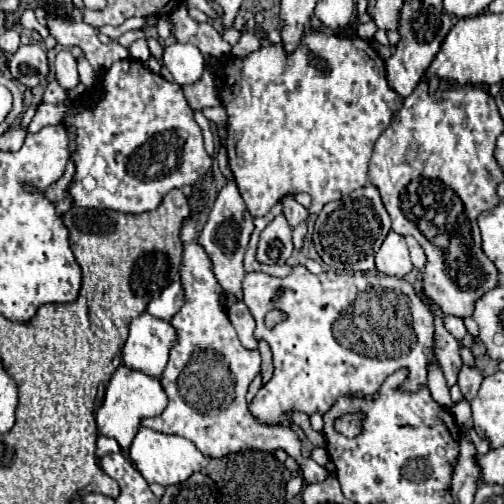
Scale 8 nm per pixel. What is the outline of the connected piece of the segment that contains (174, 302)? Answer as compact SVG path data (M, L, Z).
M174 282L158 298L152 298L146 310L158 320L170 320L180 310L180 304L184 304L182 296L184 292L180 292L180 282Z

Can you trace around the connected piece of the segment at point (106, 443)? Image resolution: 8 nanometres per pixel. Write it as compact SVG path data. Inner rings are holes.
M98 436L96 440L96 460L100 462L102 456L112 452L112 442L116 442L113 438L106 438L106 436Z

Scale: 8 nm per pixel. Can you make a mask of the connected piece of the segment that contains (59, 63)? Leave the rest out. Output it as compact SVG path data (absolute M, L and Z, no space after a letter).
M62 50L56 54L54 68L55 78L64 90L72 90L80 83L76 58L68 50Z

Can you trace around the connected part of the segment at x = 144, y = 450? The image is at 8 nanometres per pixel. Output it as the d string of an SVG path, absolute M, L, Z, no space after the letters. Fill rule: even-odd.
M144 426L138 430L128 454L148 484L158 482L162 486L170 486L170 484L178 484L178 482L188 480L188 476L192 472L204 470L208 460L210 460L190 440L174 436L174 434L162 434L162 432L144 428Z

